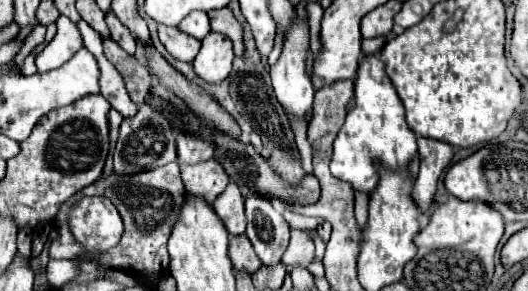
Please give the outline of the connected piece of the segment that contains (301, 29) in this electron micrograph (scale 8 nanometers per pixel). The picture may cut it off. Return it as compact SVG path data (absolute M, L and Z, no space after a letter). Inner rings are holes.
M298 17L294 19L292 27L290 27L290 35L286 37L284 43L284 51L278 59L278 63L274 67L270 67L270 77L272 77L272 85L276 91L276 97L284 109L284 113L288 115L288 121L292 125L292 121L302 119L304 123L308 123L312 119L312 103L314 103L314 87L310 77L306 75L306 53L308 53L308 25L298 21Z

